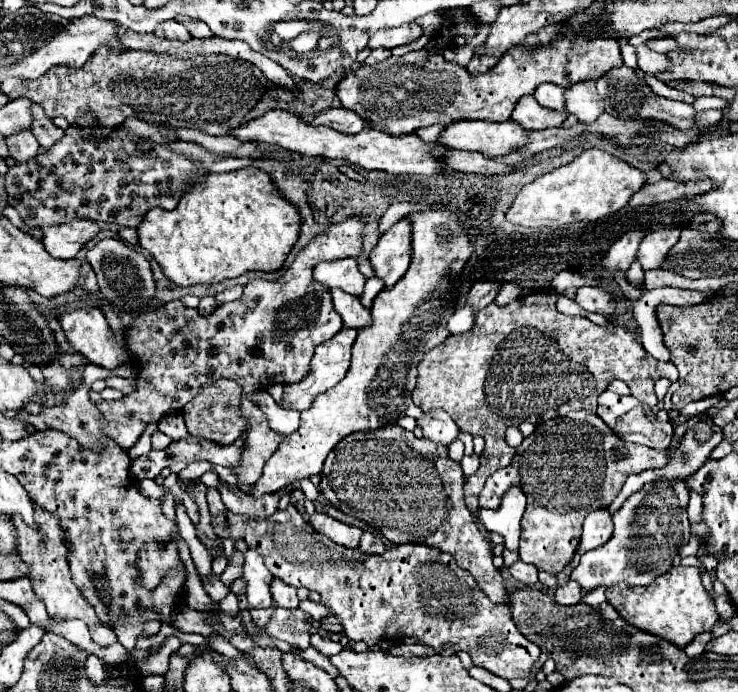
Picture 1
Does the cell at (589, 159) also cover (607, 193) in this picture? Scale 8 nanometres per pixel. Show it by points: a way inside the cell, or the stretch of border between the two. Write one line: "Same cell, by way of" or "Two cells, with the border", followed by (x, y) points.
Same cell, by way of (598, 174)

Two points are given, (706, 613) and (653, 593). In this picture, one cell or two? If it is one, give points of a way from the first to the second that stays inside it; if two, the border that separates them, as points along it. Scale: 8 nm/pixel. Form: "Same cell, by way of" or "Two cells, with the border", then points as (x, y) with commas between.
Same cell, by way of (678, 610)

